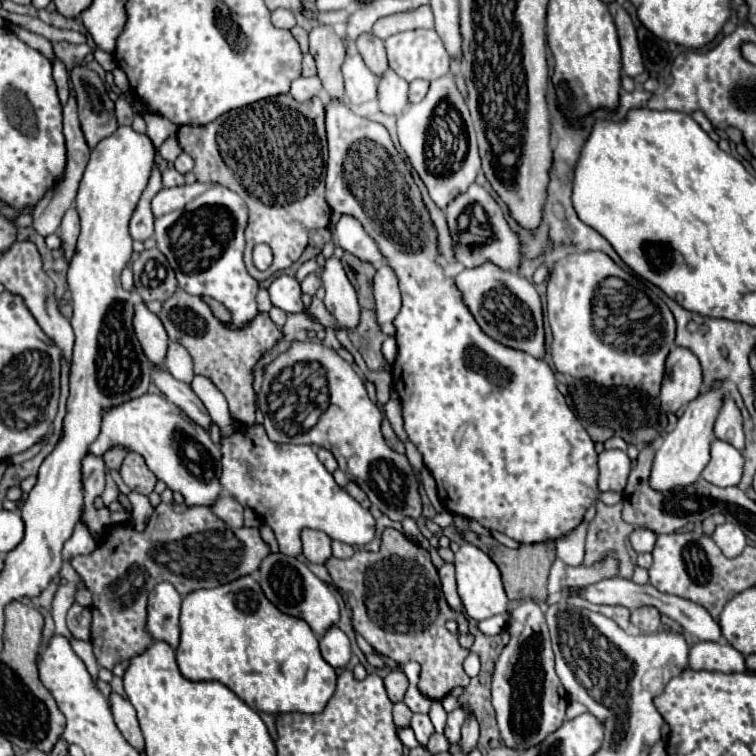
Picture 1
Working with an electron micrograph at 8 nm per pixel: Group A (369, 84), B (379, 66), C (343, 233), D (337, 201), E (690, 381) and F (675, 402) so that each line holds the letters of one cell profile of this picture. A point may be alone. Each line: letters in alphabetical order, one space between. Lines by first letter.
A
B
C
D
E F

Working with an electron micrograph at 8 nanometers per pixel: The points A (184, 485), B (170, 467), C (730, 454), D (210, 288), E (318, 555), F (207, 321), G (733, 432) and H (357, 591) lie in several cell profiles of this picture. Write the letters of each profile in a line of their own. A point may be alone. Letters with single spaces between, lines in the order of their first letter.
A B
C
D
E
F
G
H

